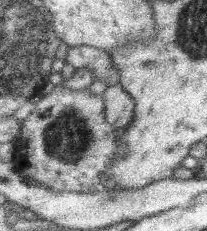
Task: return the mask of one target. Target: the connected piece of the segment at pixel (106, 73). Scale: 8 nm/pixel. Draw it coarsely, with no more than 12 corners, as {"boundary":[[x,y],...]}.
{"boundary":[[71,46],[67,63],[92,68],[107,86],[121,83],[119,71],[106,50]]}

